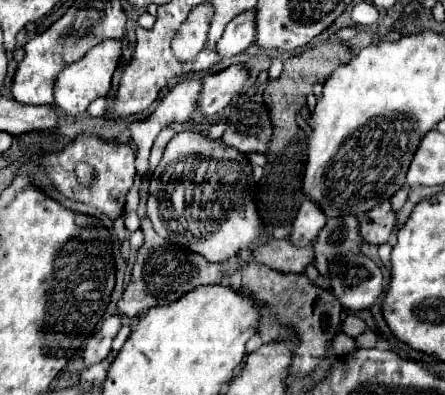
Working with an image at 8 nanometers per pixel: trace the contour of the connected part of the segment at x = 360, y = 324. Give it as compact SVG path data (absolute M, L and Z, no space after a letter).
M348 314L348 318L342 324L342 332L346 332L348 336L354 336L354 338L360 336L364 330L366 330L366 322L354 314Z

